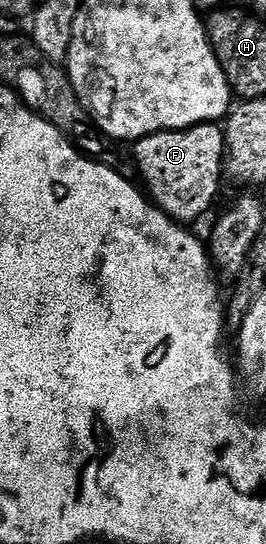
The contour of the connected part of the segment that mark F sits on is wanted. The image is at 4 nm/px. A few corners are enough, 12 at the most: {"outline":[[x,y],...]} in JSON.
{"outline":[[218,123],[133,144],[149,198],[190,225],[224,180]]}

